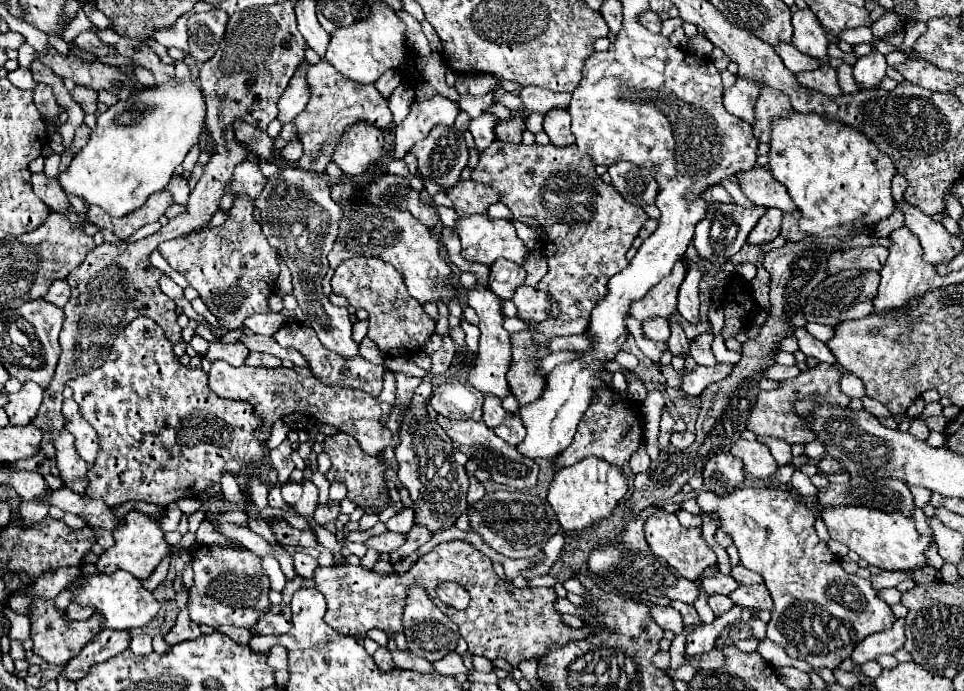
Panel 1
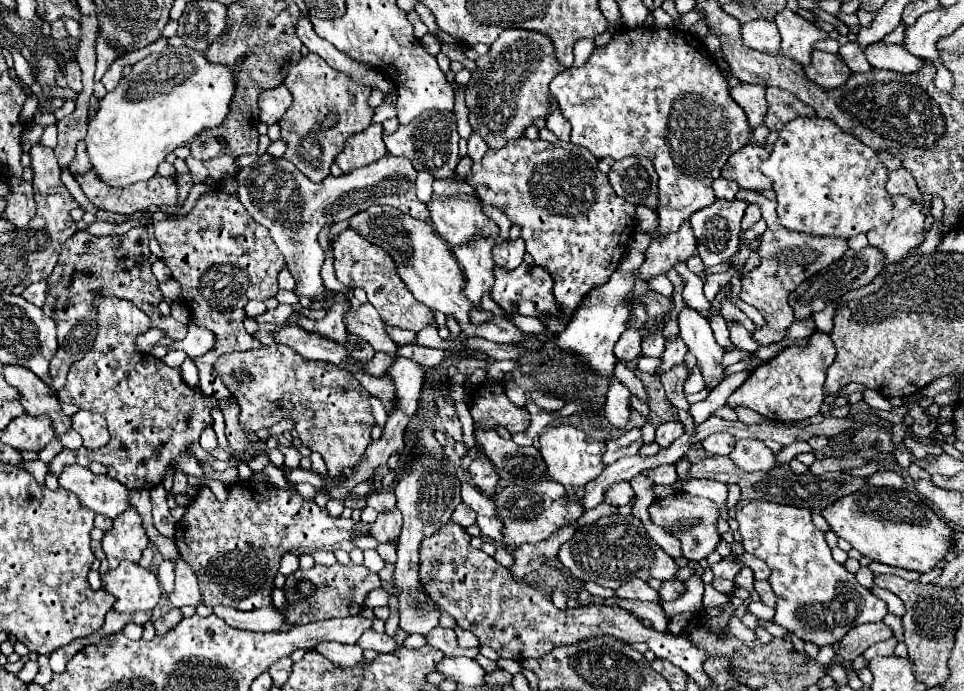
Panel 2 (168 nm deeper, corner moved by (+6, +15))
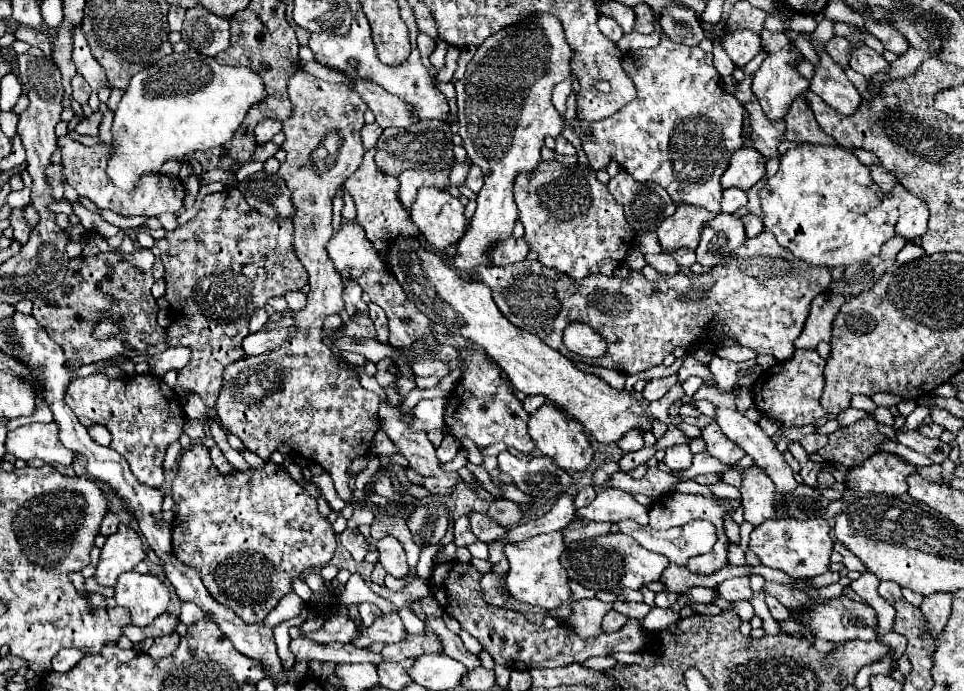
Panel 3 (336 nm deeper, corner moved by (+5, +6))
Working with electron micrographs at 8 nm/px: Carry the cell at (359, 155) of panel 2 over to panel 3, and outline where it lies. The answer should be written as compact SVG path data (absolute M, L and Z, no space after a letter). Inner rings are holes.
M369 150L363 156L363 164L359 166L359 170L355 174L351 174L345 182L345 190L349 190L355 208L357 208L357 222L365 228L367 238L373 242L373 248L379 252L381 260L385 262L385 254L387 254L387 246L401 234L407 238L419 238L419 230L409 222L409 214L405 210L405 206L399 202L399 180L393 176L385 176L379 174L375 162L373 162L373 154L377 150Z

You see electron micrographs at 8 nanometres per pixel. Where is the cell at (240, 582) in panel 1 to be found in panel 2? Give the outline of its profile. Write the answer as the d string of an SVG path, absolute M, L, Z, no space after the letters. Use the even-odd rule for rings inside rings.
M246 481L242 487L232 487L224 503L220 503L208 487L202 487L186 509L184 519L176 523L174 541L182 559L198 577L204 605L226 605L252 611L272 603L270 593L282 553L312 553L314 549L334 552L340 548L350 552L352 537L370 535L370 529L370 523L332 517L326 509L320 509L314 501L302 499L292 489ZM248 555L252 555L254 561L250 561ZM250 563L254 563L252 569L248 569Z

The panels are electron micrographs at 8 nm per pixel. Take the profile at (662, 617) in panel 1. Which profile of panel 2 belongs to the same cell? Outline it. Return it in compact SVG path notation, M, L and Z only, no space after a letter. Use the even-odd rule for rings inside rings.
M632 579L616 589L616 597L622 599L638 599L638 601L658 601L660 593L652 589L646 581L642 579Z

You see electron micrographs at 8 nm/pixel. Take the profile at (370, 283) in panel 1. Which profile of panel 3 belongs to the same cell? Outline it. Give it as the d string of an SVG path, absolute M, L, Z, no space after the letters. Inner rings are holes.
M343 220L341 228L337 234L333 234L333 238L327 244L327 254L335 264L335 270L343 276L343 278L353 278L365 294L369 294L371 302L375 302L377 306L381 306L387 314L389 320L389 344L397 346L397 348L407 348L409 344L421 340L421 338L431 338L433 334L433 322L429 322L429 318L425 318L425 314L421 314L413 302L409 302L405 298L405 292L401 290L401 286L395 282L393 274L387 270L387 266L381 262L379 254L373 250L373 244L365 238L365 230L357 224L357 220Z

